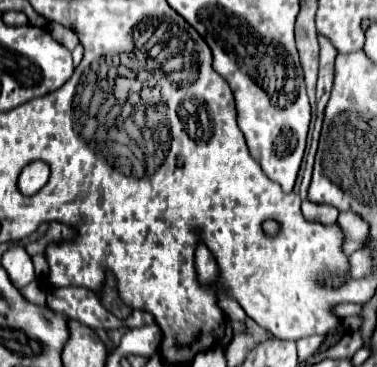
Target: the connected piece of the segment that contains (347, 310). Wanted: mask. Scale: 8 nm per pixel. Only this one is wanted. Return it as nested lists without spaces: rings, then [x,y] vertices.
[[[341,304],[341,306],[333,308],[333,314],[343,320],[343,318],[349,318],[349,316],[355,316],[359,310],[361,310],[361,304]]]

